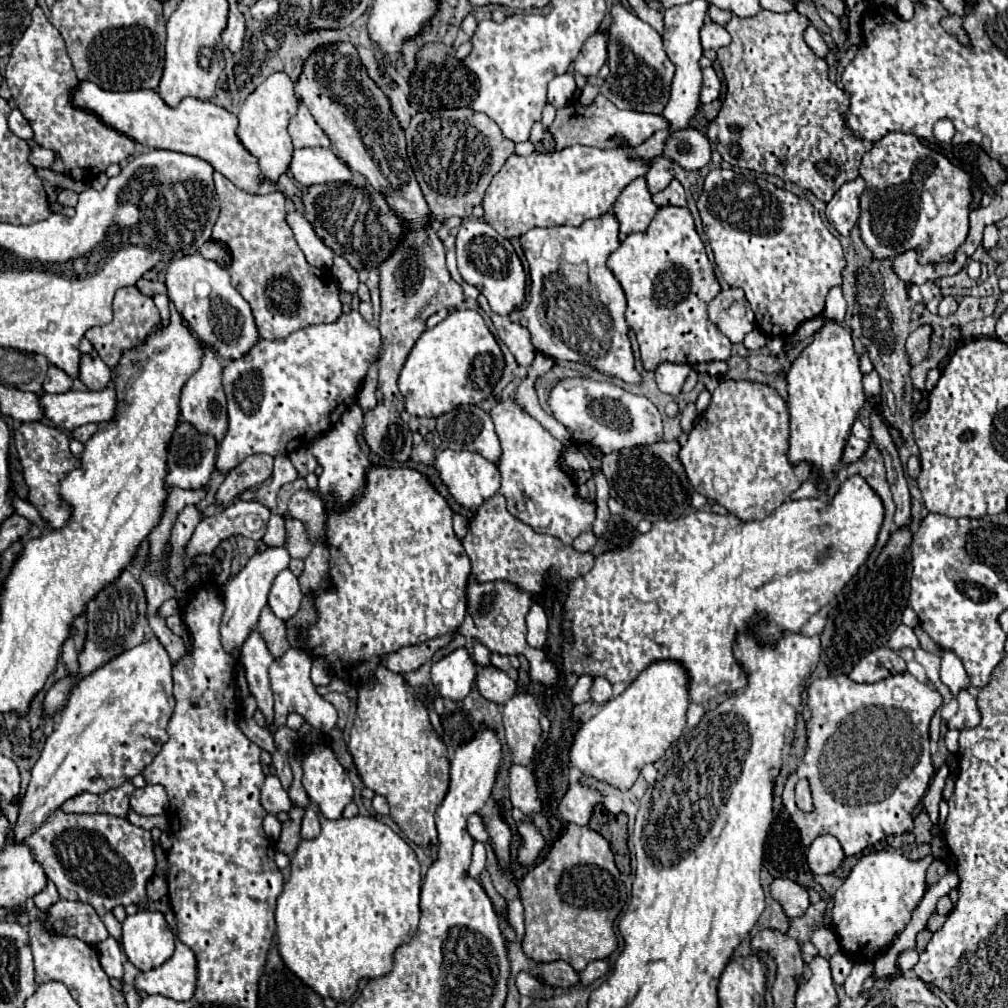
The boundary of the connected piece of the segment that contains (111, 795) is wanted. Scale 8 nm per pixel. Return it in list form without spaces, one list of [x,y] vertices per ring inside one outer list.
[[[126,781],[120,789],[110,789],[108,793],[76,795],[62,805],[62,811],[64,813],[106,813],[116,817],[128,817],[132,793],[134,793],[134,785]]]

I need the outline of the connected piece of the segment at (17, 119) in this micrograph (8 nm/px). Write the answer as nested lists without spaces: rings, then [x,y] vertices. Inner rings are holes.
[[[12,109],[10,117],[8,117],[8,127],[14,135],[18,135],[20,139],[32,139],[32,127],[30,123],[22,117],[22,113],[18,109]]]

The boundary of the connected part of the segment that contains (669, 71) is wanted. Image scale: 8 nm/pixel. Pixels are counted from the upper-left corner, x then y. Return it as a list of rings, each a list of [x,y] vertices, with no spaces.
[[[622,5],[612,7],[612,25],[608,27],[608,65],[610,75],[606,77],[604,85],[600,87],[582,87],[576,89],[574,99],[578,97],[580,103],[588,105],[598,93],[608,97],[618,109],[632,109],[640,113],[662,113],[664,105],[668,103],[670,83],[674,77],[672,61],[668,61],[662,39],[656,29],[652,29],[648,23],[638,19],[634,13],[628,13]]]

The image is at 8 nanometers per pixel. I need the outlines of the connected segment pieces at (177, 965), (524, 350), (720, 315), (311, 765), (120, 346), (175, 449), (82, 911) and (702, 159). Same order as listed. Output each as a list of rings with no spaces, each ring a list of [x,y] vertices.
[[[176,941],[176,953],[160,967],[136,977],[136,991],[146,995],[164,995],[174,1001],[188,1001],[196,987],[196,957]]]
[[[484,295],[478,297],[478,303],[480,303],[480,307],[484,309],[484,313],[490,315],[490,319],[492,319],[496,331],[498,331],[498,337],[500,337],[500,339],[506,343],[506,347],[512,351],[512,355],[516,357],[518,365],[528,367],[528,365],[532,363],[532,359],[534,359],[534,353],[536,353],[534,347],[532,347],[532,343],[530,343],[530,333],[528,333],[528,329],[524,329],[520,323],[514,323],[508,315],[496,315],[496,313],[490,309],[490,305],[488,305],[488,301],[486,301]]]
[[[722,289],[716,299],[708,305],[710,321],[732,341],[742,343],[746,333],[750,333],[754,323],[754,313],[744,297],[742,289]]]
[[[304,745],[304,779],[302,785],[310,797],[320,807],[320,813],[326,819],[340,819],[344,807],[352,801],[352,781],[346,775],[346,769],[338,763],[336,755],[326,745]]]
[[[124,287],[116,291],[114,297],[114,321],[104,325],[104,327],[94,327],[88,333],[88,339],[94,345],[94,351],[100,355],[100,359],[108,365],[108,367],[116,367],[120,353],[124,349],[130,349],[132,345],[144,341],[144,337],[152,331],[152,327],[160,321],[160,313],[152,301],[152,297],[142,295],[136,287]]]
[[[180,421],[168,453],[168,487],[204,487],[214,471],[218,445],[214,437],[202,435],[192,425]]]
[[[60,899],[52,903],[50,909],[44,913],[44,917],[40,919],[48,933],[78,937],[88,945],[98,945],[110,935],[96,909],[82,901]]]
[[[694,127],[676,131],[666,141],[666,155],[684,169],[702,169],[710,161],[710,141]]]

